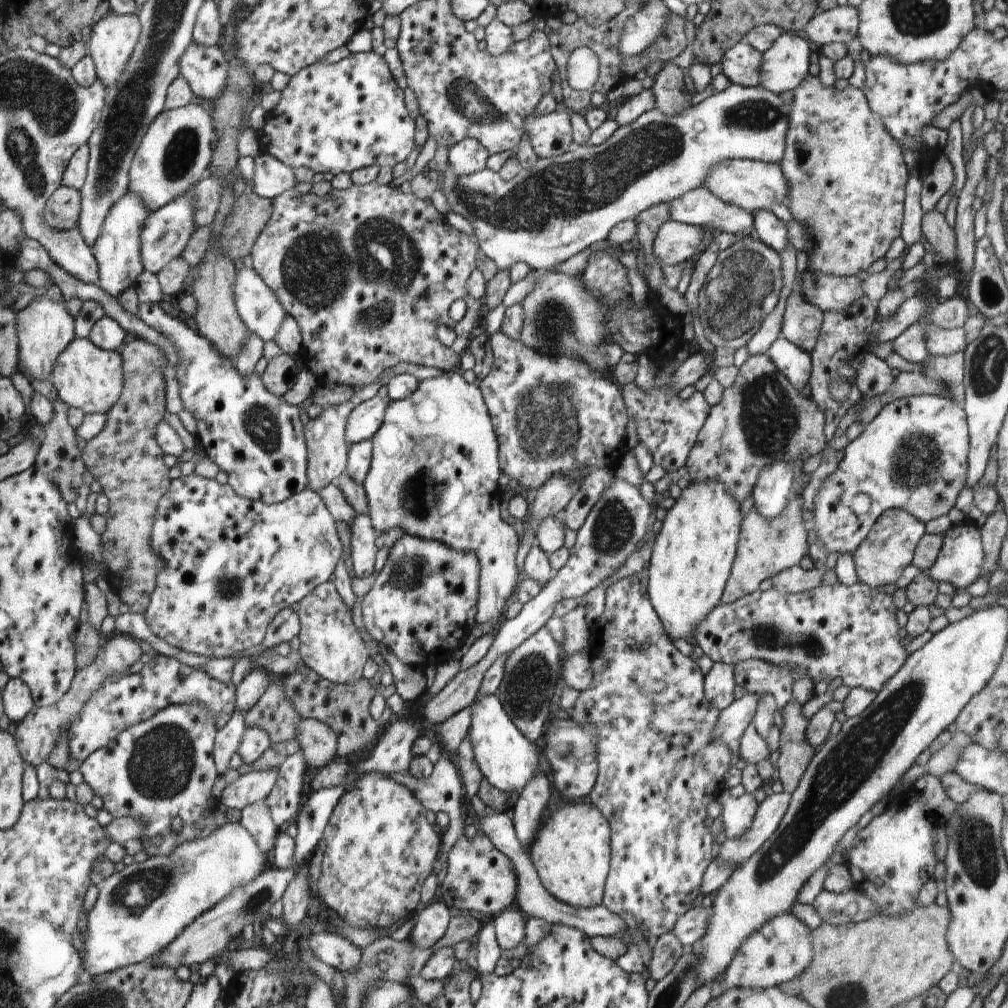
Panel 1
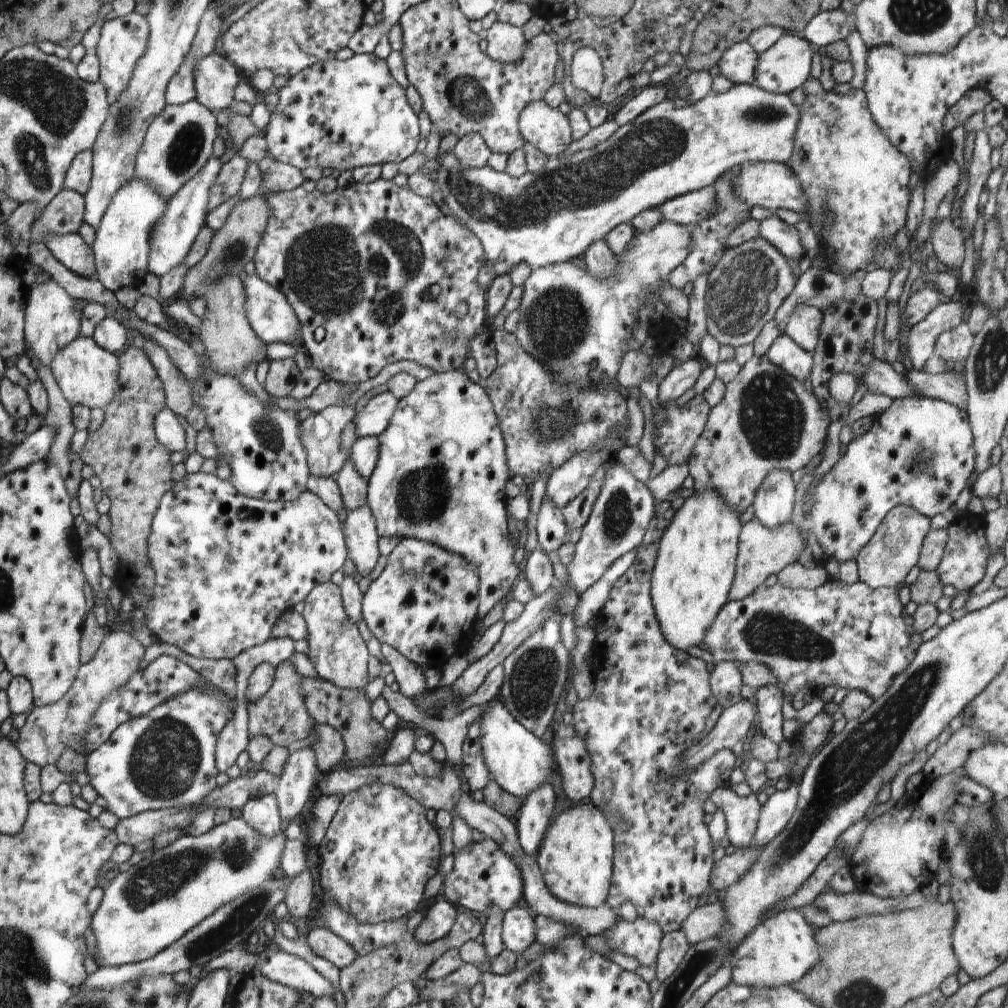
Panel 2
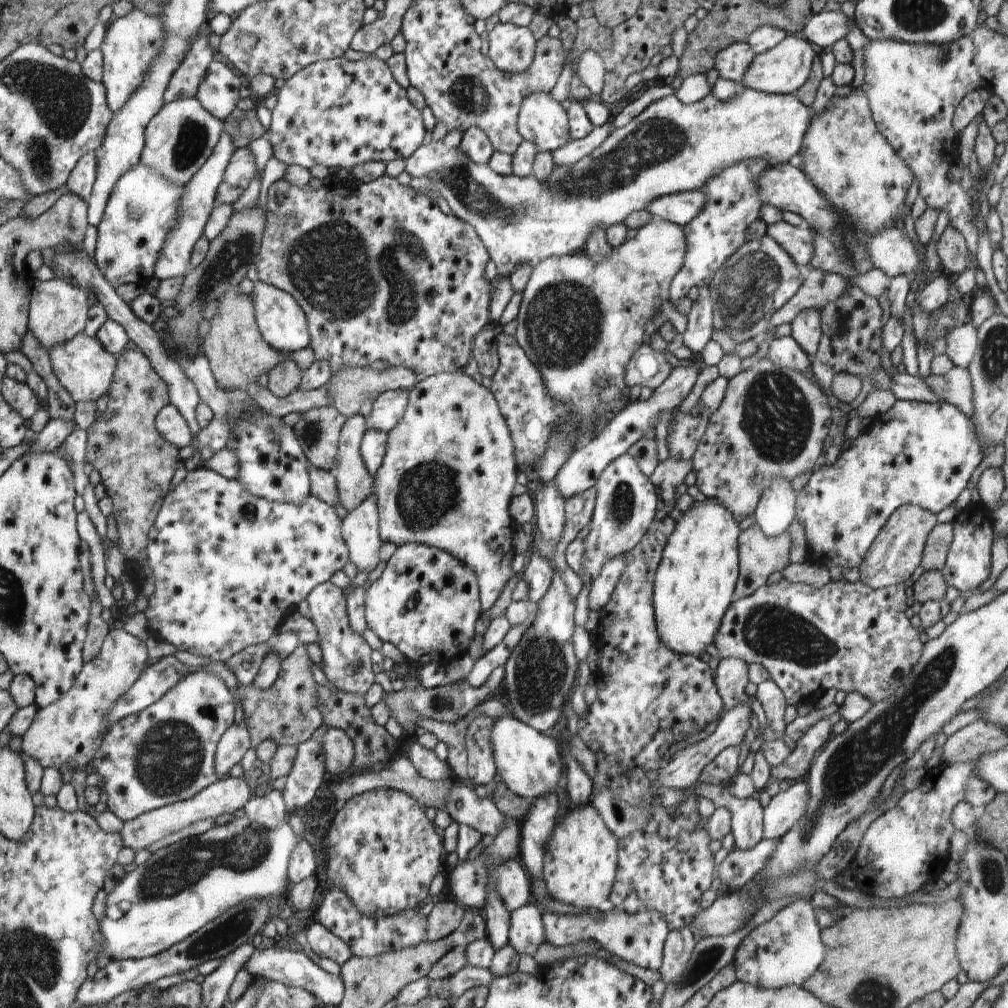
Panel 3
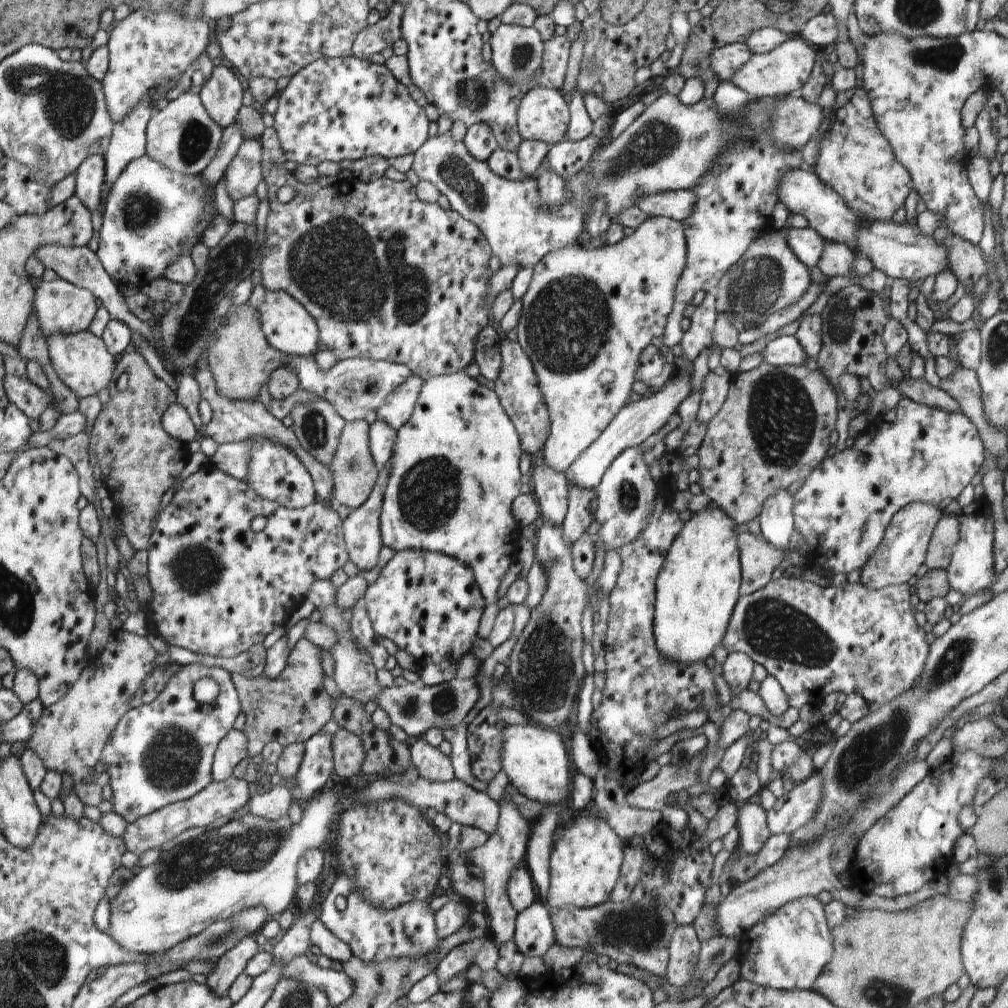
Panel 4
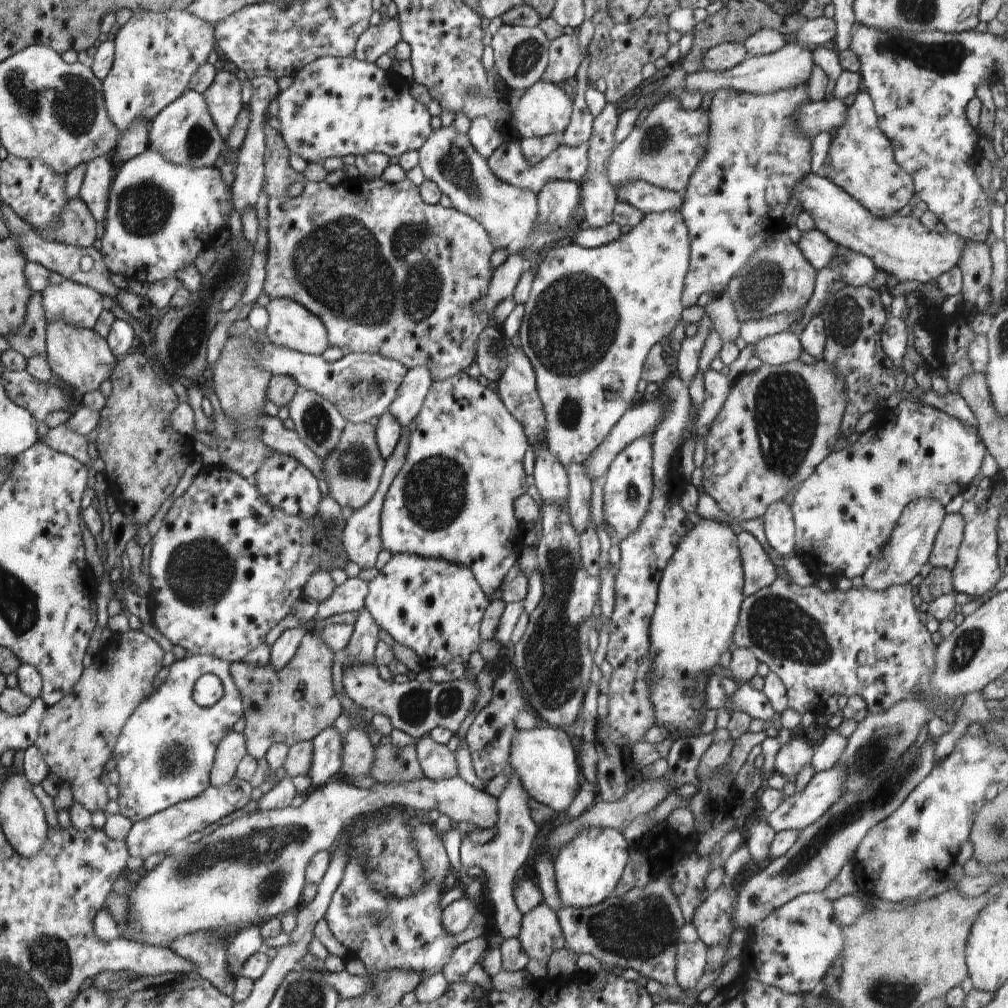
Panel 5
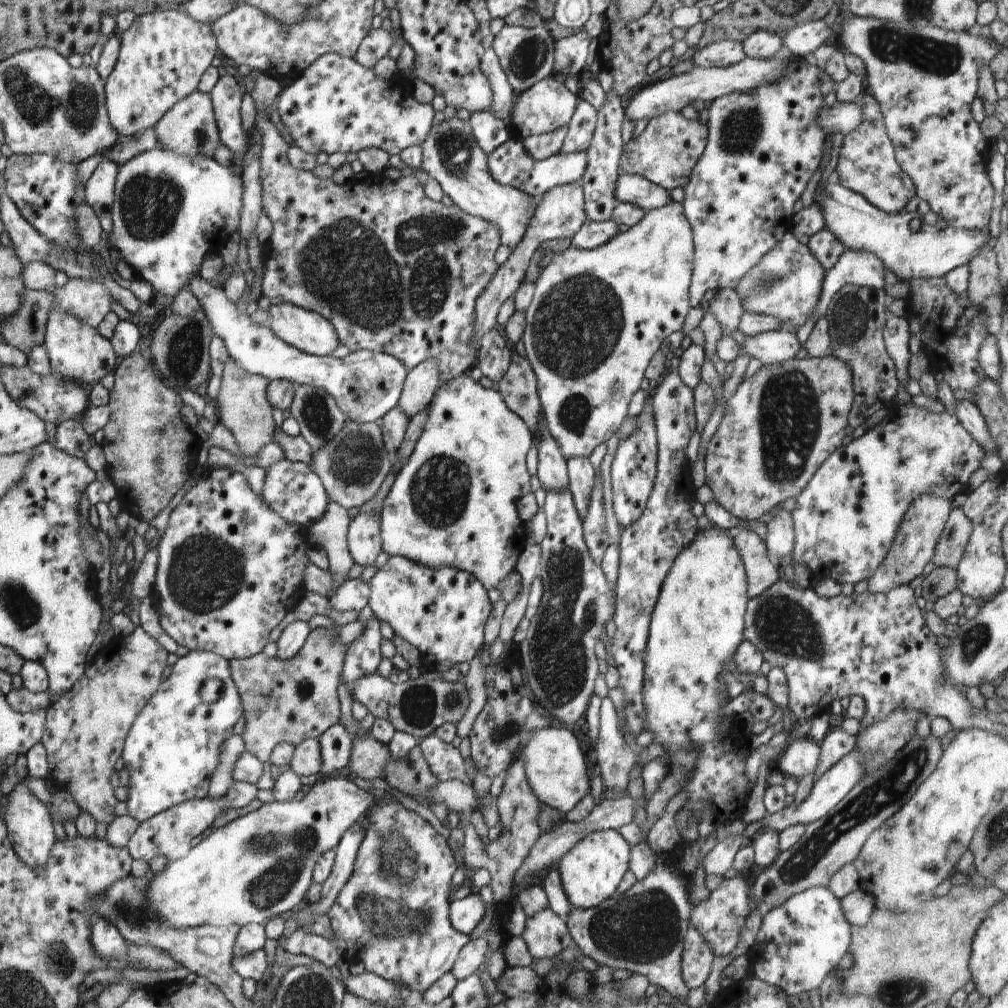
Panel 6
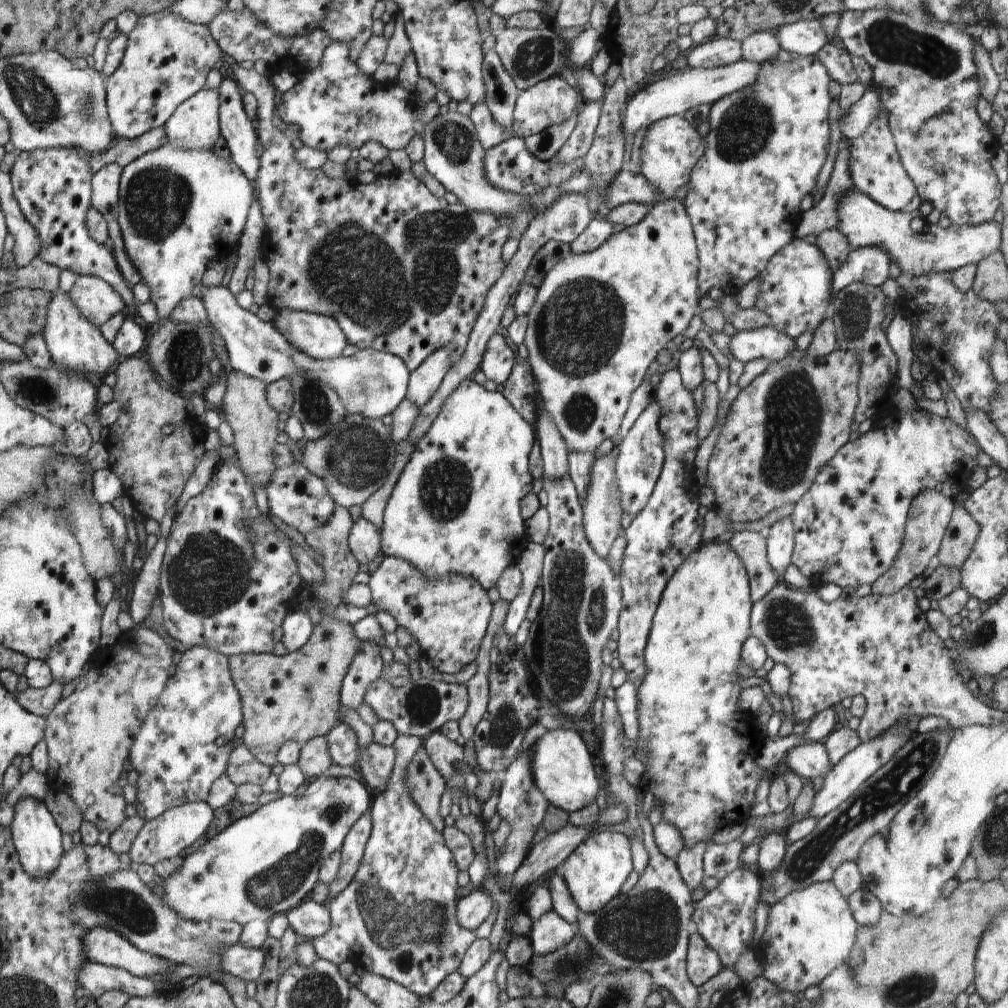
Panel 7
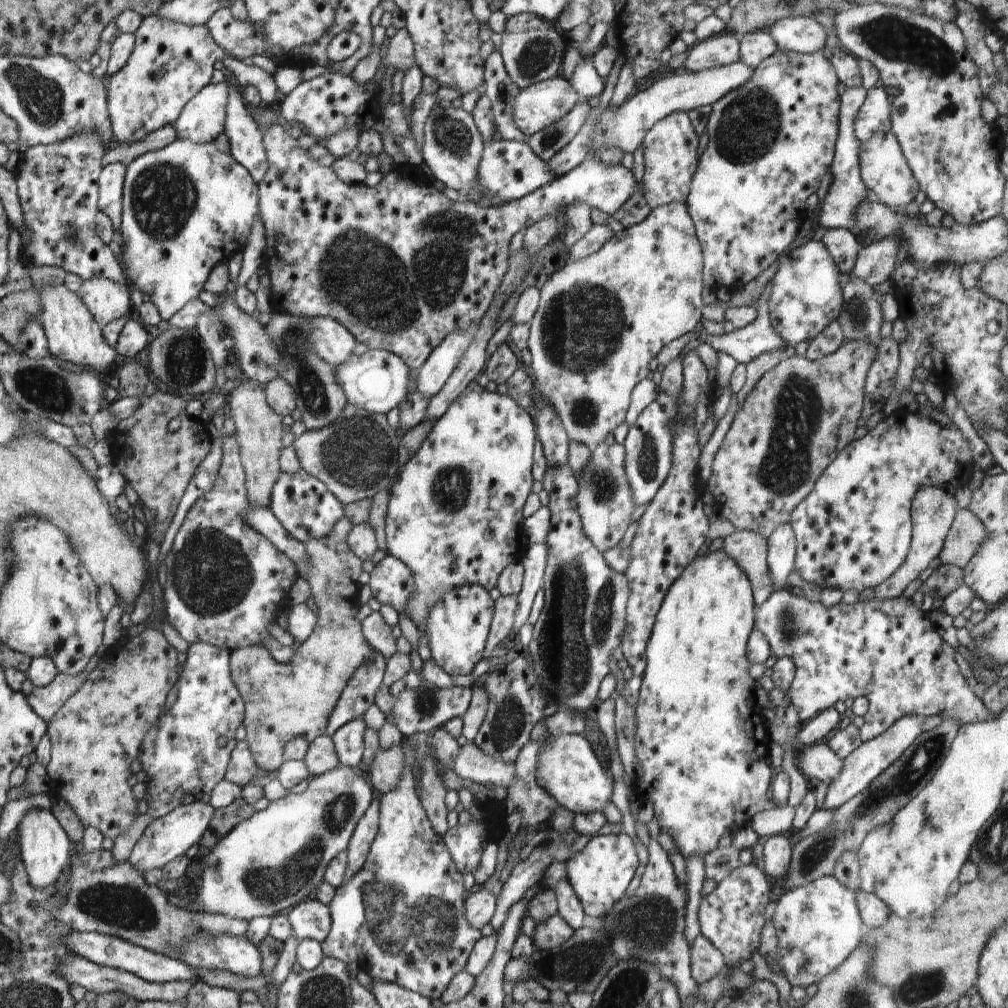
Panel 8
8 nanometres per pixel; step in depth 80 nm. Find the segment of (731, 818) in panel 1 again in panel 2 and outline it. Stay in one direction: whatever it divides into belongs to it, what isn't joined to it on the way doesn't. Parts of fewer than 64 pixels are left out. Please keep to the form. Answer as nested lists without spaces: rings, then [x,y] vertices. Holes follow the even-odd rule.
[[[730,787],[718,788],[710,794],[710,800],[726,814],[727,836],[730,845],[737,849],[752,844],[756,826],[759,825],[761,805],[757,795],[737,796]]]

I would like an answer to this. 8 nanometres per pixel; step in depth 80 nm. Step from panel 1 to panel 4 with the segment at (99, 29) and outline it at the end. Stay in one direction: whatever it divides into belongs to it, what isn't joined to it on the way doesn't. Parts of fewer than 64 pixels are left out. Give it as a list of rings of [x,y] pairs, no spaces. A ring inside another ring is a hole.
[[[132,10],[127,18],[109,29],[109,37],[106,45],[109,51],[109,66],[102,86],[107,94],[111,118],[114,122],[121,122],[144,99],[149,101],[154,99],[156,104],[160,104],[159,106],[166,102],[166,92],[176,86],[186,68],[206,51],[206,46],[210,42],[210,24],[204,18],[188,21],[181,16],[181,12],[174,10],[162,12]]]

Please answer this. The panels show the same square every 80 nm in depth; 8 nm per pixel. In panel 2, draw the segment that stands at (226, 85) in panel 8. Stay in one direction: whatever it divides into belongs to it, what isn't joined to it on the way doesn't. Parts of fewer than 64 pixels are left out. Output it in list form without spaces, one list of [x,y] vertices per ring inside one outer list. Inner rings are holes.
[[[196,100],[168,105],[147,130],[143,148],[136,158],[135,178],[148,182],[148,186],[152,186],[160,198],[173,198],[208,163],[213,154],[214,141],[222,133],[212,111]]]

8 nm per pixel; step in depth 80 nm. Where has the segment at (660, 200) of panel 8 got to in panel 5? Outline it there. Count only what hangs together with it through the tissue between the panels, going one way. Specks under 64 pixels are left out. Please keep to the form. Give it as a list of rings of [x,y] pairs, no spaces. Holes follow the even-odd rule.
[[[664,98],[662,102],[658,102],[644,118],[644,122],[640,126],[635,126],[612,152],[606,168],[608,182],[619,190],[620,184],[644,180],[648,184],[684,196],[694,168],[706,154],[710,127],[708,112],[709,110],[701,108],[684,110],[675,98]]]

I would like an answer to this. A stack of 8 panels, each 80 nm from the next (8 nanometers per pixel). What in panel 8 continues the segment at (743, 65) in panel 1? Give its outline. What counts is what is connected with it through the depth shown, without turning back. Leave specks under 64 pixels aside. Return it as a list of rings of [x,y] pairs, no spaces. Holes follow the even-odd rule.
[[[720,34],[696,44],[689,49],[683,71],[700,72],[739,61],[739,41],[730,34]]]

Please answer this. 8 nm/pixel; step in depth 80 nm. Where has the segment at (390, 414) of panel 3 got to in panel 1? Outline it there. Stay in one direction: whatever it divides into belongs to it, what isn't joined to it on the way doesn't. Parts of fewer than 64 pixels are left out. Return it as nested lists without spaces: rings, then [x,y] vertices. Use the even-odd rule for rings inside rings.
[[[372,397],[357,404],[350,411],[345,424],[345,441],[348,446],[371,438],[382,426],[383,414],[391,400],[388,398]]]

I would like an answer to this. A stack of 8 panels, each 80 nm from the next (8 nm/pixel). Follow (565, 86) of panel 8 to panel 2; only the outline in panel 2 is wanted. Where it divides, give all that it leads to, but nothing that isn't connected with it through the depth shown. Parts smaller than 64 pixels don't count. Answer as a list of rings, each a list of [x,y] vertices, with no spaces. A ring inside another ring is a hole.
[[[544,100],[528,102],[520,112],[518,128],[525,142],[548,157],[559,156],[573,142],[567,116]]]

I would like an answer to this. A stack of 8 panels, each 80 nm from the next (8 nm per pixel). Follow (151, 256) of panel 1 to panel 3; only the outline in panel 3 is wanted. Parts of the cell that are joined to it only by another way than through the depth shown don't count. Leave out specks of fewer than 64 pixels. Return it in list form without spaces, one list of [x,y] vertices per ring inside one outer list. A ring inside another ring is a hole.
[[[223,132],[216,144],[214,151],[208,161],[202,166],[198,173],[186,184],[185,196],[183,197],[183,216],[180,217],[179,228],[172,230],[167,246],[159,258],[159,264],[155,270],[155,278],[166,280],[170,278],[184,278],[191,269],[191,255],[195,246],[203,238],[204,230],[210,221],[214,210],[216,194],[223,183],[223,176],[227,172],[227,167],[231,164],[232,156],[236,152],[233,138],[230,134]]]

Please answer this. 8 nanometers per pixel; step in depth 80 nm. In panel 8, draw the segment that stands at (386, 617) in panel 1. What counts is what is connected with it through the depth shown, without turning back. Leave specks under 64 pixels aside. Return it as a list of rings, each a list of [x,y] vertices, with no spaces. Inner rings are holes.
[[[388,553],[372,570],[368,586],[380,604],[390,604],[398,613],[406,613],[413,585],[408,566]],[[468,584],[444,592],[442,598],[430,608],[426,620],[431,660],[449,676],[470,674],[475,665],[484,658],[484,648],[490,634],[494,610],[495,602],[482,586]]]

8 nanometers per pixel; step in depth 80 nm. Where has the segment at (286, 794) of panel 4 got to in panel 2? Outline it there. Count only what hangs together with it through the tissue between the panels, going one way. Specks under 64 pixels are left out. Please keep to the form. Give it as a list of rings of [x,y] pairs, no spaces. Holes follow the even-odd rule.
[[[274,792],[267,796],[252,798],[242,808],[242,818],[253,829],[253,835],[272,838],[285,827],[280,818],[280,808]]]

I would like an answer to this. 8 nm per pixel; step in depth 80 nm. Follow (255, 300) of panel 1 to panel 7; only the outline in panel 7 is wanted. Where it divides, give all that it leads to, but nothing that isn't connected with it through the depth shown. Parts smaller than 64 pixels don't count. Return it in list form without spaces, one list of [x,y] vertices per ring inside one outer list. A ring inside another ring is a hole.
[[[278,310],[272,324],[290,345],[314,360],[334,360],[342,357],[343,350],[350,344],[343,328],[331,317],[302,311]]]

